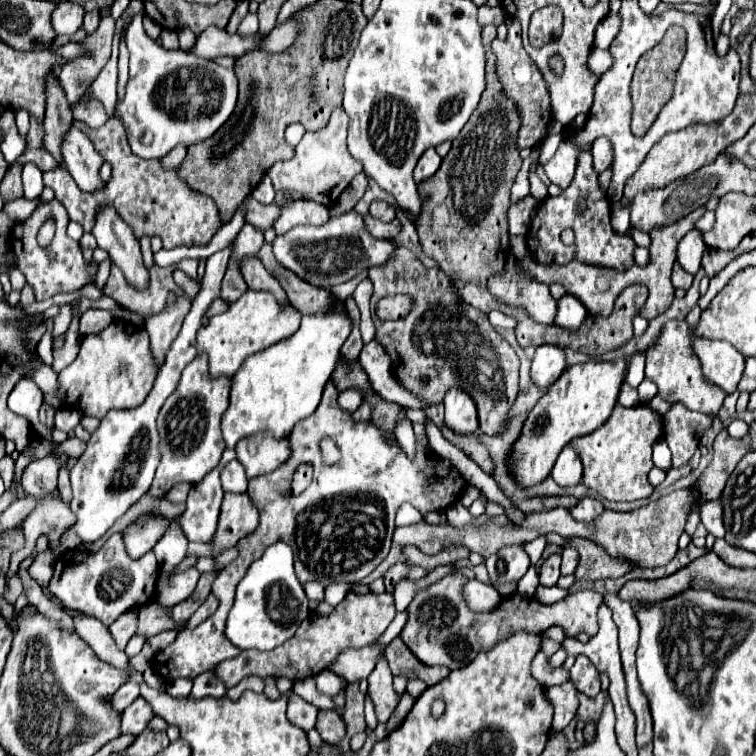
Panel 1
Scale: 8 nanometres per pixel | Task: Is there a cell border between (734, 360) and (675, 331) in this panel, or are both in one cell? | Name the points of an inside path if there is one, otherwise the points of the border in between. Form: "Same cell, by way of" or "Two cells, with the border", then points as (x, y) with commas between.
Two cells, with the border (692, 332), (691, 344), (694, 353), (699, 357), (699, 360), (701, 361), (704, 378), (709, 383), (713, 383), (714, 385), (721, 387), (727, 394)

